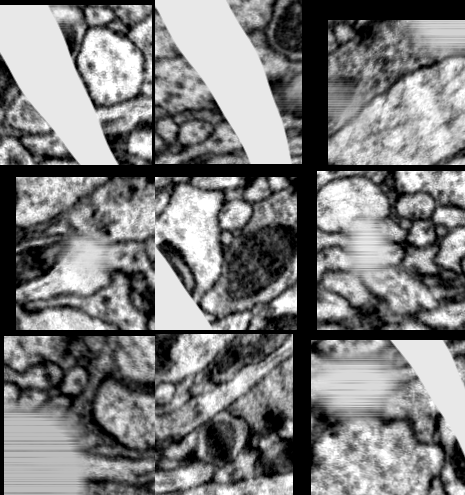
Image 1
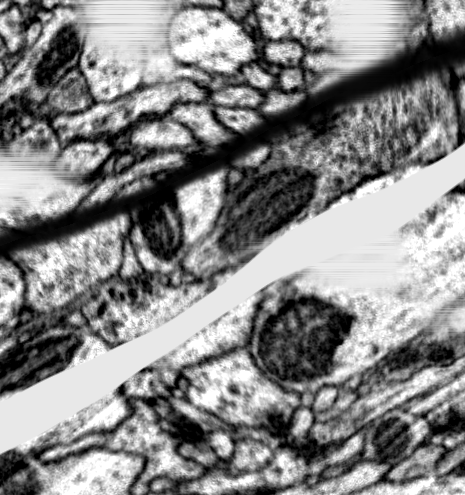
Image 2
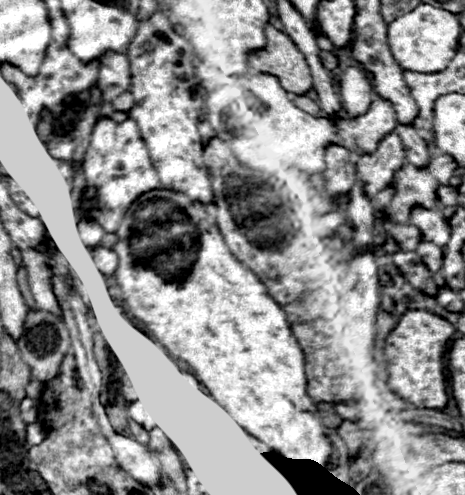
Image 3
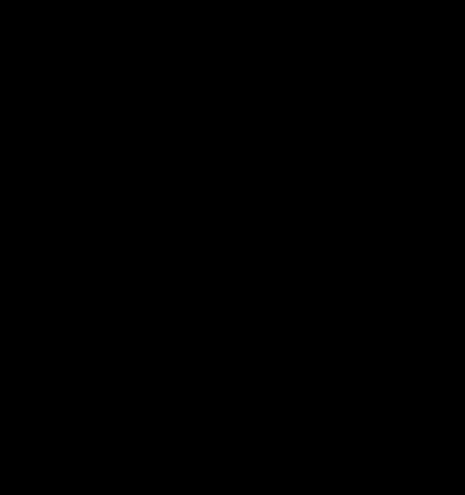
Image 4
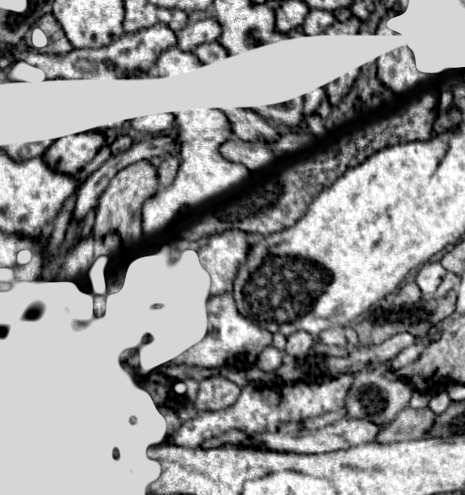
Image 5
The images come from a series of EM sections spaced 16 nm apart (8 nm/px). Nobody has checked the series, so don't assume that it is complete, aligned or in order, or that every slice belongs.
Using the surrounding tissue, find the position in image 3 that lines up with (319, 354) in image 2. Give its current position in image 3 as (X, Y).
(149, 253)

